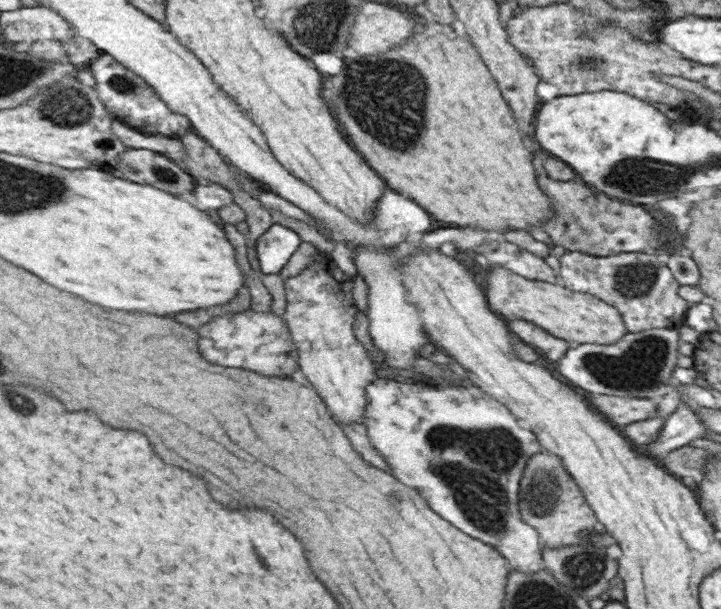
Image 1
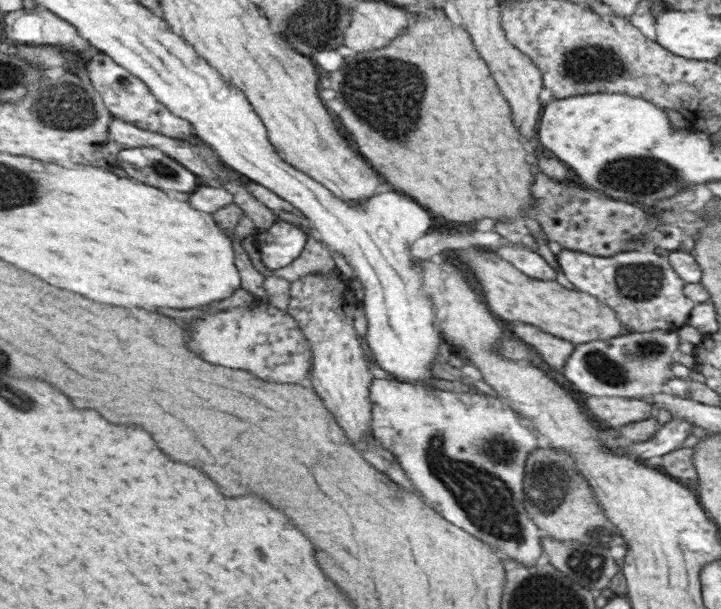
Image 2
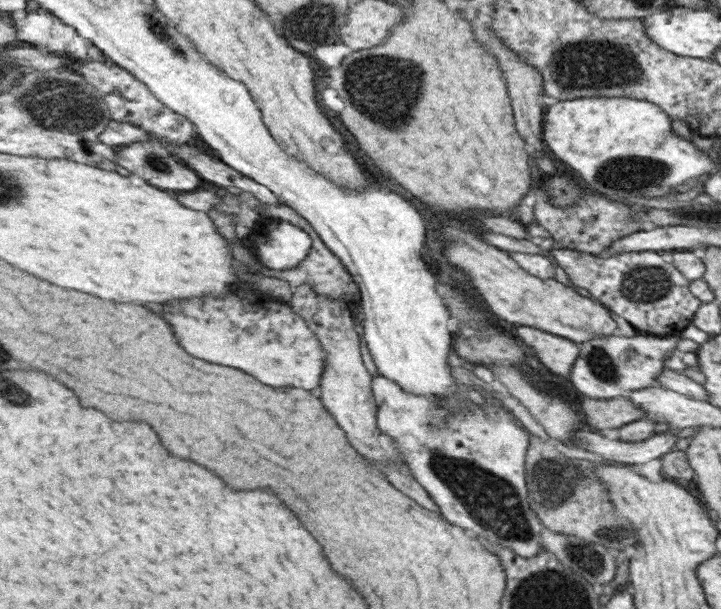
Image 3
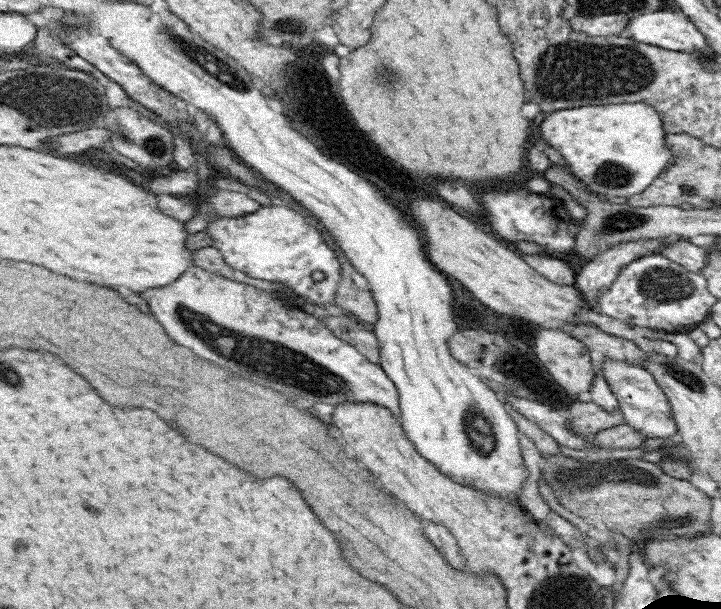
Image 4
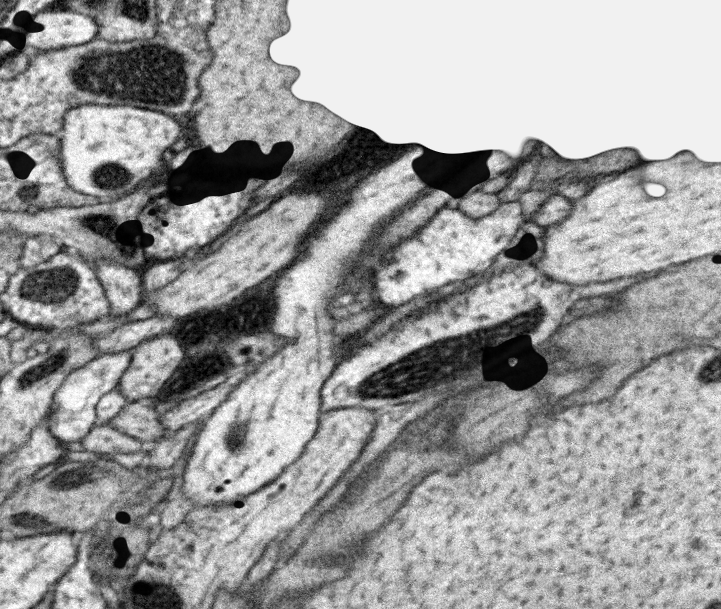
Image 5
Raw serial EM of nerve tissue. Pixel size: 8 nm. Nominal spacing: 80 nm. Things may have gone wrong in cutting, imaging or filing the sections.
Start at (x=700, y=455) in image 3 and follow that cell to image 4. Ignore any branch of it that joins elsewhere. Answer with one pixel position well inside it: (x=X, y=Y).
(x=705, y=426)

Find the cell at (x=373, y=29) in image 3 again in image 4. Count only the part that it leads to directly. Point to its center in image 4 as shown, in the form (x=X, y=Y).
(x=354, y=19)

